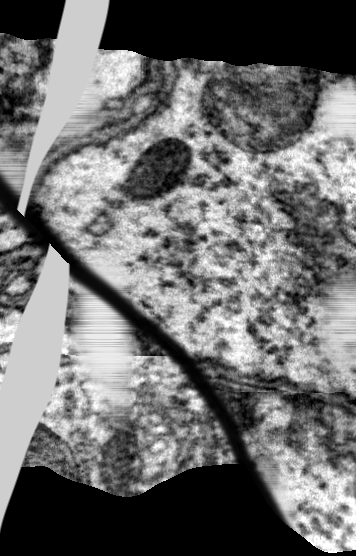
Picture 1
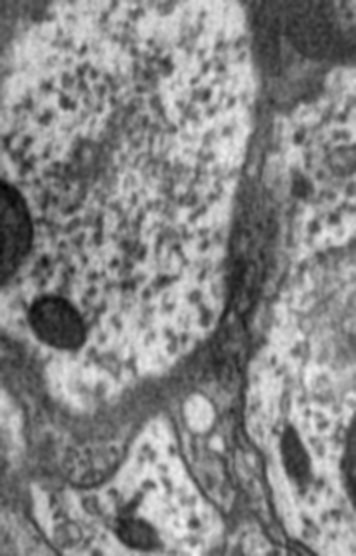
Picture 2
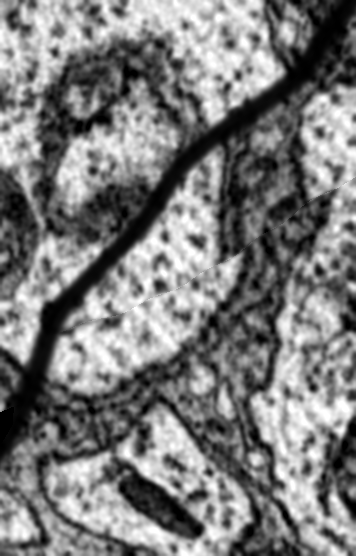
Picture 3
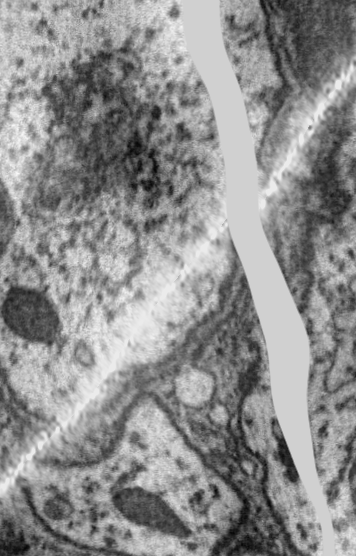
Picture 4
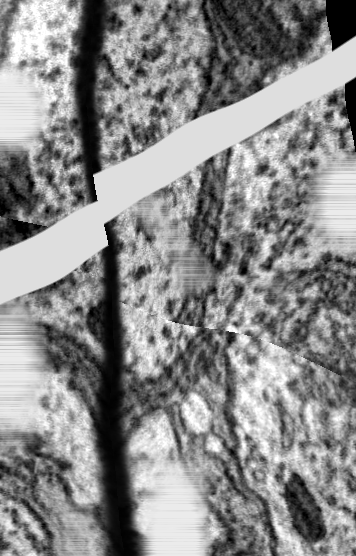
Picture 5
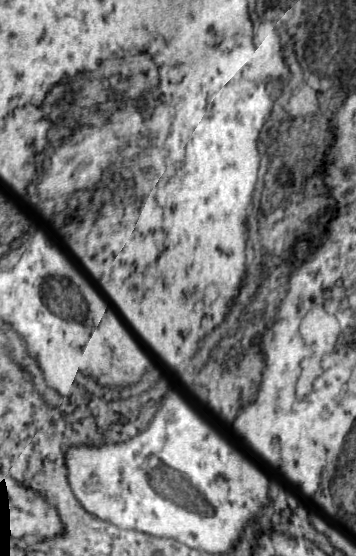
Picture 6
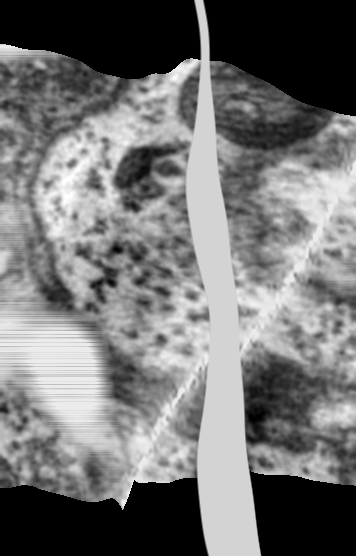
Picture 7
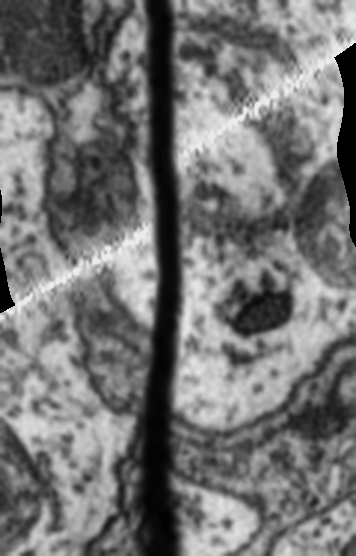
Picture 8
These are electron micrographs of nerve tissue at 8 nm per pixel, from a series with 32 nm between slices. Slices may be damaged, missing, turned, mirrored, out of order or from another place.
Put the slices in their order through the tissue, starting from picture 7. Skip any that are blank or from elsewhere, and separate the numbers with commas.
7, 8, 3, 6, 4, 1, 2, 5

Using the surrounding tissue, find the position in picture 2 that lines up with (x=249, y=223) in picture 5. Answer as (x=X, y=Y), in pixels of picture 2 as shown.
(x=290, y=191)

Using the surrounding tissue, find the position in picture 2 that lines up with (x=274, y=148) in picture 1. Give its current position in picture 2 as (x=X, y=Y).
(x=25, y=210)

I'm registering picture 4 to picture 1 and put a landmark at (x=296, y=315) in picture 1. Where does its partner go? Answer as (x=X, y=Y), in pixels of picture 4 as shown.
(x=161, y=159)

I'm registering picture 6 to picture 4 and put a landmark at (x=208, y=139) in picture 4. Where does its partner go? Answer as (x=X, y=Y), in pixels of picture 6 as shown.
(x=235, y=121)

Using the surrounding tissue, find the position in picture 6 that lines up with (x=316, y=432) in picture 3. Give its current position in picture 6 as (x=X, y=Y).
(x=309, y=446)

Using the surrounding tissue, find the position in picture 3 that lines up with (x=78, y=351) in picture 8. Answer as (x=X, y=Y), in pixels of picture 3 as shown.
(x=285, y=329)

